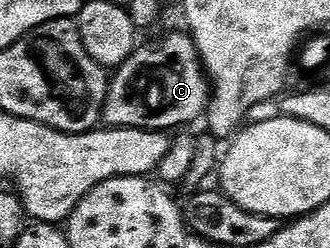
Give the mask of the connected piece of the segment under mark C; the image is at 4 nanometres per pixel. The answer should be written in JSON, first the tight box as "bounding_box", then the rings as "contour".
{"bounding_box":[102,34,213,132],"contour":[[[190,34],[167,35],[156,47],[140,46],[120,67],[114,68],[107,88],[107,100],[103,106],[102,122],[107,127],[132,127],[142,131],[174,132],[174,127],[183,127],[194,119],[202,120],[213,94],[209,76],[195,48]]]}

